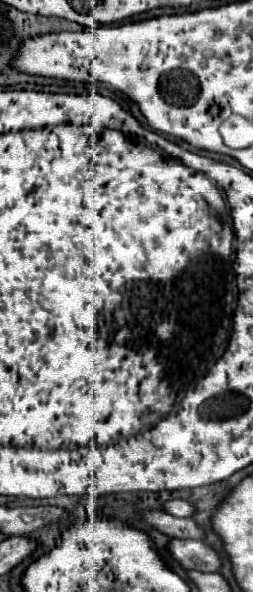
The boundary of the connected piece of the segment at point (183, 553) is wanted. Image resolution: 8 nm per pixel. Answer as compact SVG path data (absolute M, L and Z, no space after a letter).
M171 540L169 550L175 560L187 570L199 572L219 572L221 570L221 556L213 546L201 540Z

